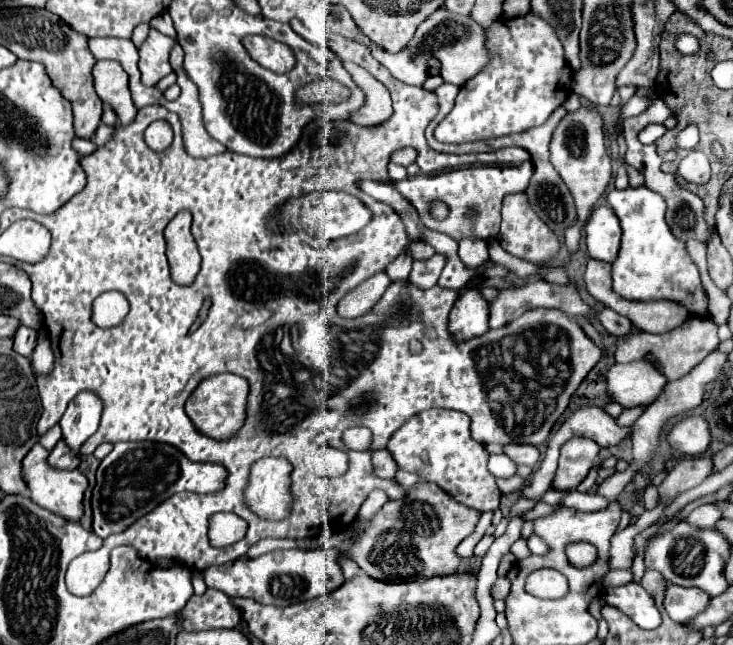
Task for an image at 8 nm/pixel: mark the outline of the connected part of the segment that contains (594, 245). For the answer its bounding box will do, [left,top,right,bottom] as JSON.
[584,205,622,263]

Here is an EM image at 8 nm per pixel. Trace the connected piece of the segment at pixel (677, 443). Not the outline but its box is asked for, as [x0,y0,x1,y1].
[668,415,712,457]

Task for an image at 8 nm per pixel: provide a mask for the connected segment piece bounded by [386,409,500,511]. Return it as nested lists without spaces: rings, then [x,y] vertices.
[[[428,409],[406,421],[388,441],[386,447],[398,469],[416,473],[422,481],[432,481],[448,491],[456,501],[480,509],[494,511],[500,505],[500,489],[488,471],[488,451],[470,437],[470,417],[462,411]]]

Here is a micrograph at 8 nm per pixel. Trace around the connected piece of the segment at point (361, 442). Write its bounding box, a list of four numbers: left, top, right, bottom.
[344,427,370,451]

